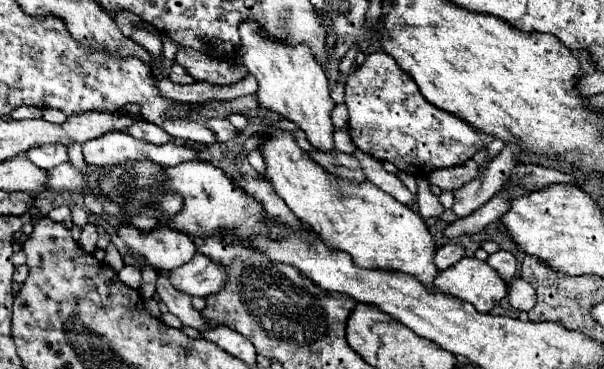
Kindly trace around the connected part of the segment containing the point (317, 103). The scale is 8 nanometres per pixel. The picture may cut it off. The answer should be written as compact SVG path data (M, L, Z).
M254 20L240 24L240 38L242 46L238 50L242 64L250 70L250 74L258 80L258 106L272 110L286 120L298 124L304 132L308 142L322 152L334 150L334 124L330 120L330 112L334 110L334 100L330 98L326 74L322 66L312 58L310 48L300 46L284 46L282 42L276 42L260 30L260 26Z

